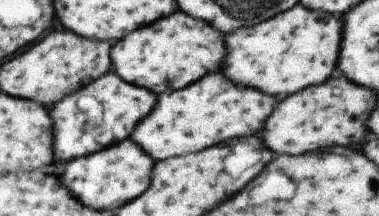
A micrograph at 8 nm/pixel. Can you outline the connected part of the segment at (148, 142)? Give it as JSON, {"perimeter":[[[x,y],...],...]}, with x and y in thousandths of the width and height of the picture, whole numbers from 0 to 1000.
{"perimeter":[[[583,333],[546,343],[520,380],[472,417],[417,440],[412,495],[369,560],[343,644],[409,750],[525,704],[609,639],[652,639],[683,620],[715,537],[731,463],[657,398],[604,380]]]}

